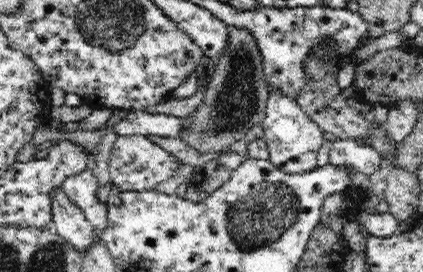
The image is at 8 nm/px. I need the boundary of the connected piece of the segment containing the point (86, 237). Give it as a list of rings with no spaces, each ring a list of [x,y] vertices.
[[[61,189],[52,194],[52,207],[52,229],[77,252],[85,256],[95,243],[101,243],[100,232],[85,219],[81,210],[65,197]]]

